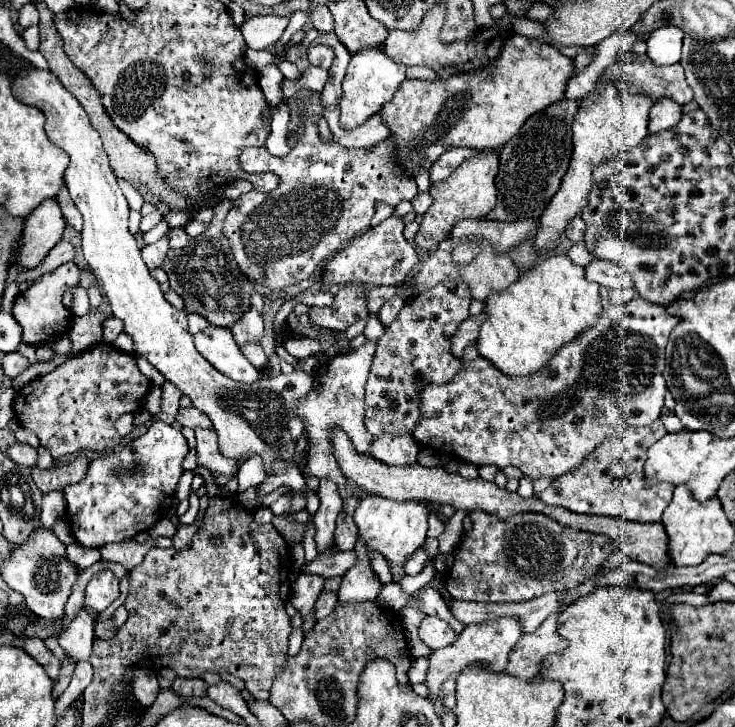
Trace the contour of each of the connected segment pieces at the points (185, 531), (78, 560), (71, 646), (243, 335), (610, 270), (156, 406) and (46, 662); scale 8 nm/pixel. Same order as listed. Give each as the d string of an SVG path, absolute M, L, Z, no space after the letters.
M208 495L201 497L200 501L201 506L194 523L180 524L178 530L176 530L176 534L174 534L174 548L176 548L176 550L184 550L184 548L190 544L190 540L194 538L194 534L196 534L196 532L200 530L200 526L202 526L202 520L204 520L208 507Z
M76 542L68 544L68 558L80 568L90 568L92 564L96 564L100 560L100 552L98 550L84 550L82 546L78 546Z
M82 608L76 618L58 634L58 642L64 648L72 660L88 660L90 648L94 640L94 620L92 616Z
M250 306L250 310L246 314L242 314L234 326L230 328L234 334L236 344L246 344L250 340L260 340L264 334L264 320L262 320L262 312L258 312L256 308Z
M594 258L586 266L586 278L592 282L598 282L600 286L606 288L632 288L632 278L628 278L628 272L622 270L618 264Z
M152 388L146 396L146 402L144 402L144 408L150 412L150 414L158 414L160 412L160 388Z
M26 638L24 644L22 644L22 648L24 648L38 664L42 664L42 666L46 668L46 672L48 672L48 676L50 676L52 680L58 678L58 674L60 674L60 662L56 662L56 658L50 654L50 650L44 646L44 642L42 642L40 638Z

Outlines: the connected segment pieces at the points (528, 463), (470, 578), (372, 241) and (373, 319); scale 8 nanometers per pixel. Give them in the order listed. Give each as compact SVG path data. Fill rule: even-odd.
M634 298L622 306L604 308L594 326L566 342L554 352L550 362L534 374L508 376L478 356L462 364L460 372L448 384L420 386L420 420L412 436L422 446L452 454L476 466L516 466L530 478L562 476L576 468L608 434L624 430L626 426L648 424L660 416L666 394L666 382L662 378L664 348L676 322L678 318L670 316L662 304Z
M484 510L470 512L474 528L462 538L454 550L454 562L446 574L446 590L454 600L472 600L472 602L528 602L546 592L570 590L582 584L590 574L594 574L604 560L614 552L614 542L604 534L580 532L566 528L556 520L536 514L536 512L518 512L506 520Z
M390 216L382 220L378 226L370 228L368 232L356 236L352 242L348 242L324 268L322 284L312 286L310 290L320 290L328 286L344 286L348 282L364 282L368 286L400 286L404 284L410 270L416 266L418 256L416 250L406 242L404 234L404 218L402 216Z
M370 314L370 318L368 318L368 324L366 324L366 328L364 328L364 336L368 338L368 340L378 340L382 334L384 334L384 324L380 322L380 318L378 318L378 314Z

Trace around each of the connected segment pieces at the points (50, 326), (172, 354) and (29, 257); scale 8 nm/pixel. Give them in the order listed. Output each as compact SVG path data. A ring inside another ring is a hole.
M66 262L60 268L56 268L54 272L40 276L28 290L24 290L16 296L12 314L22 326L22 342L38 346L38 344L44 344L50 334L58 336L64 330L68 330L70 312L62 306L62 294L66 292L66 288L78 284L78 276L80 276L78 266L74 262Z
M30 68L22 74L16 74L14 80L16 96L22 102L32 106L36 104L44 112L46 134L50 142L70 156L64 180L76 208L84 218L80 232L84 258L94 276L102 282L112 314L124 322L126 334L134 338L134 354L146 356L168 382L186 394L192 404L212 420L218 434L220 452L224 456L246 460L252 454L260 454L268 474L274 460L284 460L304 470L304 454L296 452L296 444L288 432L288 420L294 416L296 400L310 392L312 376L302 370L294 370L292 374L262 376L254 384L242 384L228 380L228 376L220 374L206 358L202 358L194 348L192 334L188 332L186 314L166 302L158 280L150 276L144 260L140 258L136 238L128 230L128 202L118 188L100 136L90 124L84 108L52 72ZM232 400L234 406L226 406Z
M46 198L24 222L24 250L20 250L20 268L36 268L44 256L62 240L66 218L56 198Z

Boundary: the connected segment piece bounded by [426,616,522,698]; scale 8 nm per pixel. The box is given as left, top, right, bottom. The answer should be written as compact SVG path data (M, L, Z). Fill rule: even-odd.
M502 616L502 618L496 618L496 620L486 620L486 622L480 622L480 624L466 626L464 632L458 634L458 638L452 642L452 646L434 650L430 654L430 672L428 672L428 680L426 680L426 686L430 688L430 698L438 696L440 684L446 678L464 670L464 666L470 666L474 662L486 664L490 670L502 672L508 664L508 654L512 652L514 644L520 640L520 636L522 636L522 624L518 622L516 616Z

